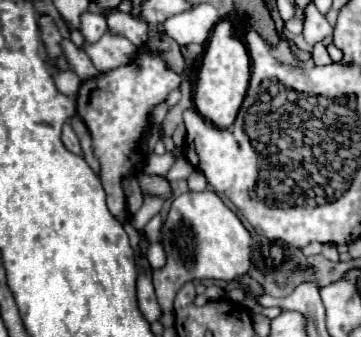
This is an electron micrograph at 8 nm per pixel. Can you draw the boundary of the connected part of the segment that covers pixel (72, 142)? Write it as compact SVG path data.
M66 123L66 125L64 125L64 129L62 129L62 143L64 143L64 147L66 147L68 151L72 151L72 153L76 153L76 155L82 155L80 141L78 141L76 133L72 131L70 123Z

